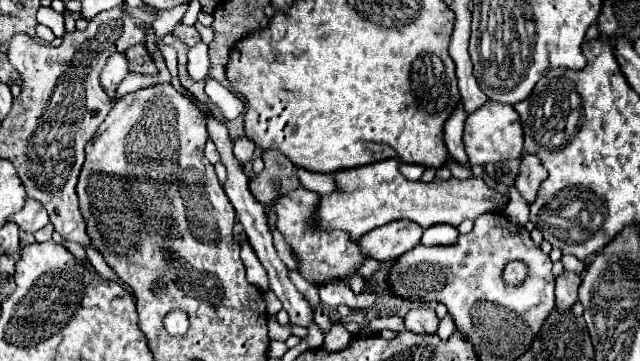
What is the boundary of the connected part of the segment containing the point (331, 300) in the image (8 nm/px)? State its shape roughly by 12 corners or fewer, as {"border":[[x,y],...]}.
{"border":[[343,281],[319,286],[327,306],[363,308],[375,302],[373,292],[355,295]]}

